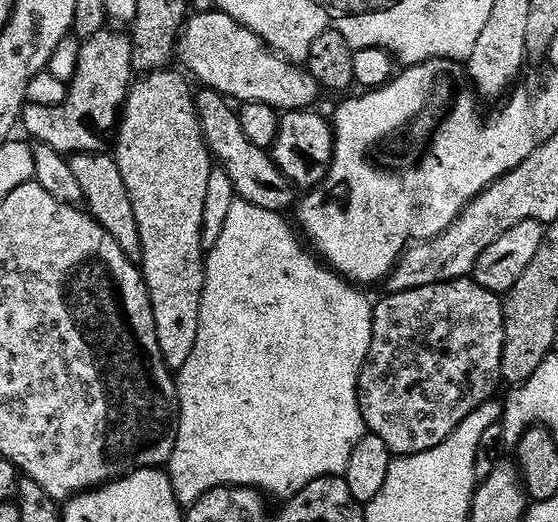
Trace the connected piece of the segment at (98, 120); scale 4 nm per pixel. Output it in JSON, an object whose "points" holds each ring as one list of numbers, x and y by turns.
{"points":[[104,29,81,43,76,72,68,84,64,105,23,106,20,126,31,134,29,137,35,143,48,144,56,148,56,152,67,156,105,154,111,149,126,97,130,95,131,85,136,78,131,35,117,34,113,29]]}

